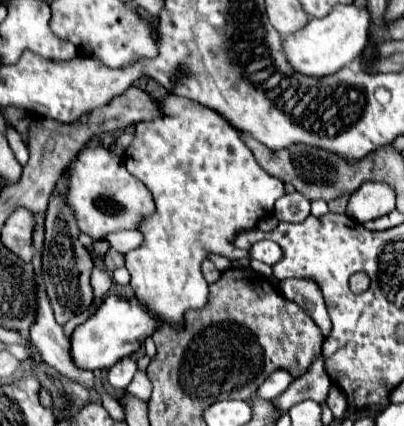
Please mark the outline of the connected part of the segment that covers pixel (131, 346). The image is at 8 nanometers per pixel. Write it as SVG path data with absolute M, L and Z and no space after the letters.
M108 295L102 305L96 309L94 315L90 315L82 325L78 325L70 337L70 357L78 369L84 371L96 371L96 369L108 369L118 359L132 355L140 349L144 339L152 335L158 323L146 315L146 309L140 307L136 299L124 299L116 295Z

